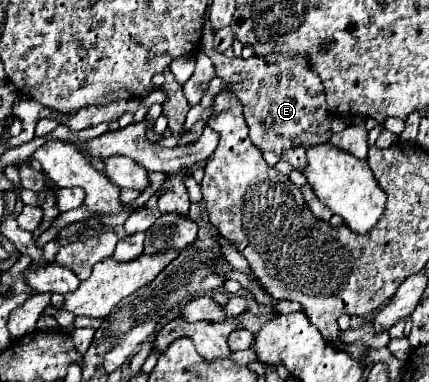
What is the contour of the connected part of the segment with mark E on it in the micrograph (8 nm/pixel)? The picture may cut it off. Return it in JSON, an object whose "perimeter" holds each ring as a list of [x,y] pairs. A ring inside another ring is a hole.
{"perimeter":[[[203,30],[200,48],[210,57],[216,67],[216,77],[232,87],[236,97],[244,105],[244,117],[250,127],[250,139],[260,151],[274,151],[280,159],[288,161],[296,169],[306,167],[306,149],[330,141],[330,111],[324,97],[324,85],[310,69],[306,57],[282,57],[270,53],[266,57],[227,58],[214,49],[214,32]]]}

